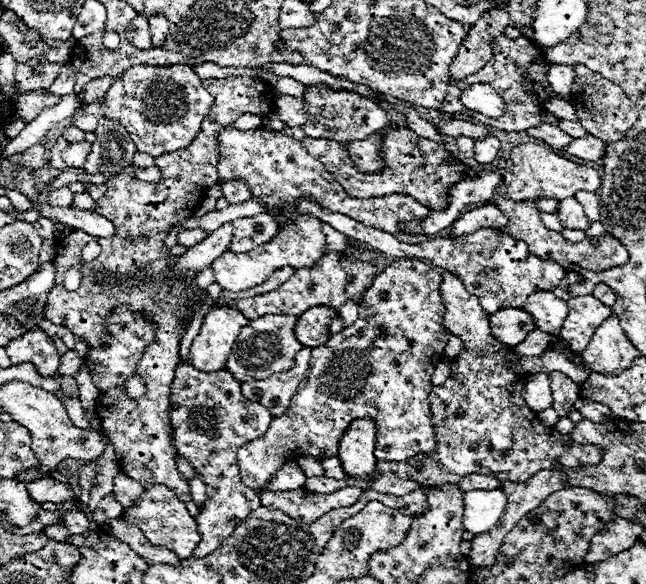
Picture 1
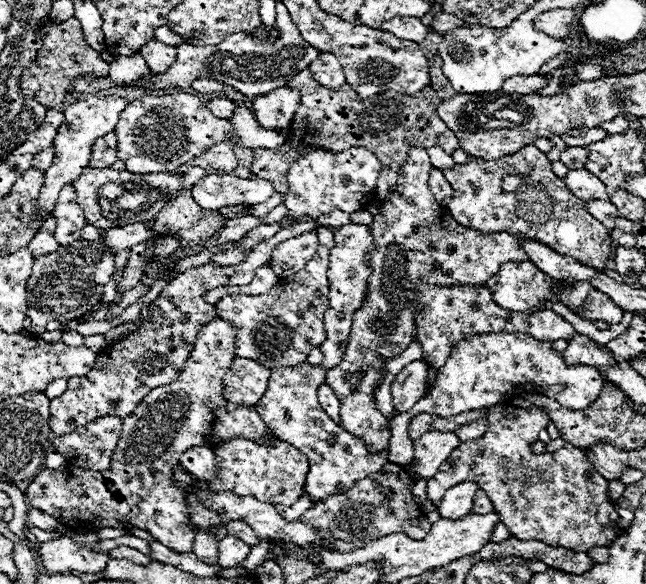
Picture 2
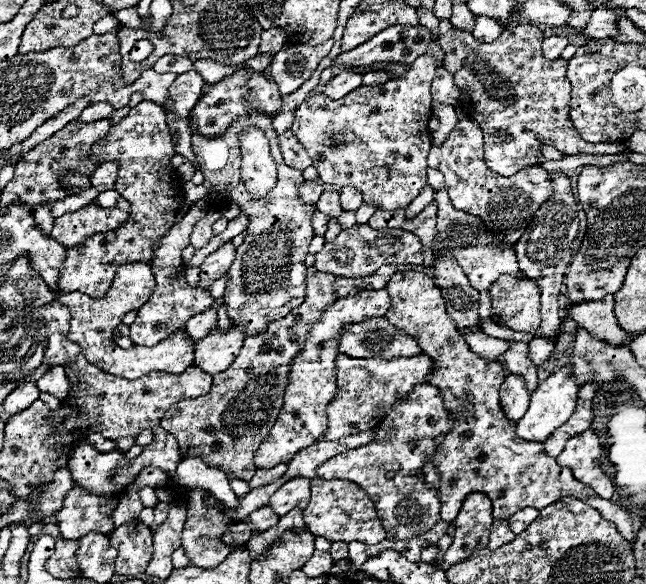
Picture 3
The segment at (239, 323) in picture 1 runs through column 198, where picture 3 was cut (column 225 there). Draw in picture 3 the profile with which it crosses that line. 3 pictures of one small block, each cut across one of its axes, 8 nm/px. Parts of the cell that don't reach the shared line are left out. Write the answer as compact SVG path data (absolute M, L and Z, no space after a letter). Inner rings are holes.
M232 324L226 332L214 328L208 336L196 342L196 360L194 364L212 376L224 372L230 362L236 360L240 348L244 344L244 326Z

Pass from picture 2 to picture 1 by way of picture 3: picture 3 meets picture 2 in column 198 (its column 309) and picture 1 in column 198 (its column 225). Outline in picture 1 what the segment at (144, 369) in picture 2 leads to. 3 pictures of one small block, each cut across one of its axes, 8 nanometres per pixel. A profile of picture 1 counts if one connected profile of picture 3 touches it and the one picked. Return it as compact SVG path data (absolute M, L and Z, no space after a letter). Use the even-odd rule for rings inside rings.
M188 362L176 368L176 376L170 388L170 422L174 428L176 450L202 474L206 484L206 504L200 510L196 524L200 532L198 548L194 548L194 558L204 558L216 550L234 528L248 518L248 514L260 508L260 496L240 482L238 474L238 448L242 444L264 436L272 416L262 404L248 402L240 392L240 382L232 378L230 372L198 372Z

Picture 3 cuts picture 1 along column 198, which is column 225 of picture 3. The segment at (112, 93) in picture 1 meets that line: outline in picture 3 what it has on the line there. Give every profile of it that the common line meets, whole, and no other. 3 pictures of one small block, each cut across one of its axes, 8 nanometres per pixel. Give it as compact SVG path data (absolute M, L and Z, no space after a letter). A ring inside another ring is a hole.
M240 68L232 76L212 84L210 92L196 102L192 114L196 118L198 132L202 132L202 136L220 136L222 132L226 132L226 128L232 124L232 120L236 120L238 116L244 116L244 112L258 108L266 114L276 116L280 112L280 104L282 104L282 96L274 82L268 82L264 78L264 74L254 72L252 68Z

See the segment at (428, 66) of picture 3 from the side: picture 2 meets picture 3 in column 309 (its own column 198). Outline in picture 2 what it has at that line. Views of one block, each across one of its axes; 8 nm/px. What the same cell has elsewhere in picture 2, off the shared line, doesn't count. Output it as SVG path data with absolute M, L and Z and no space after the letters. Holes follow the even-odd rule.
M186 92L162 94L162 96L142 96L142 98L130 102L120 114L116 134L118 134L118 158L126 164L126 170L134 172L134 174L174 172L178 166L190 162L206 146L216 144L218 140L238 140L234 136L234 128L228 120L212 116L212 112L202 104L202 100L198 96L192 96Z

